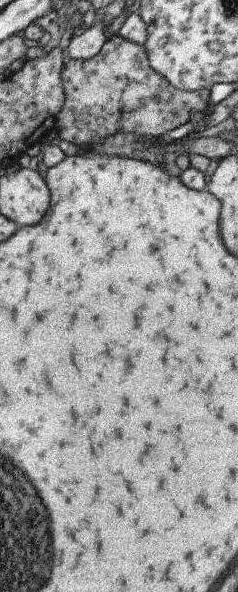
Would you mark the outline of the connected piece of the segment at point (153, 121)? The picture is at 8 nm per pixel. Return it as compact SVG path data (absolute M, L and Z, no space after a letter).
M117 34L107 36L101 49L88 60L70 58L60 71L64 102L55 116L53 135L75 145L92 144L105 136L119 132L157 138L189 120L192 112L203 111L209 97L207 90L186 92L175 89L148 64L144 46L140 46Z

